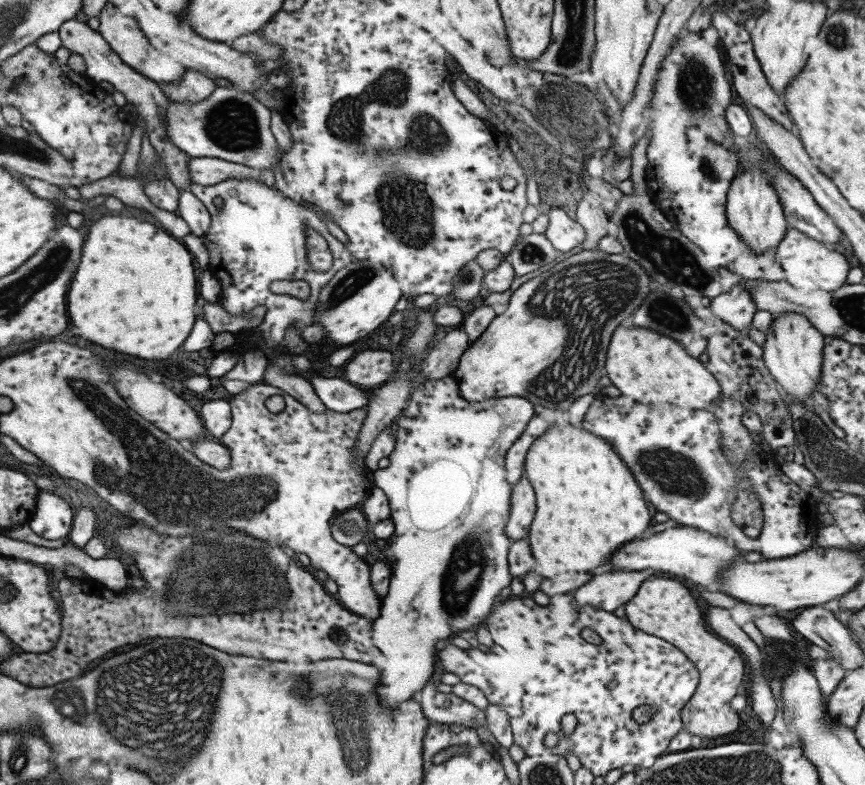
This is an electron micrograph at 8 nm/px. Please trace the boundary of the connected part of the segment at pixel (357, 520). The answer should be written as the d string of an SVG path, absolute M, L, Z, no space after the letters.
M352 507L336 514L331 521L331 535L336 542L344 546L353 547L358 542L365 541L366 532L368 532L367 518L359 507Z

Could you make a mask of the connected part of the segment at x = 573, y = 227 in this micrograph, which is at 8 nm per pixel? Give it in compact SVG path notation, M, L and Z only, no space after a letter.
M554 207L544 208L544 210L550 221L545 236L557 251L570 252L586 240L584 228L575 222L575 219L571 219L564 209Z

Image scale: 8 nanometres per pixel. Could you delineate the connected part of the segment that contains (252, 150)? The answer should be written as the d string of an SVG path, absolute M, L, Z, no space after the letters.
M216 86L207 99L196 103L170 101L165 129L169 141L192 158L220 158L249 168L275 172L281 168L276 157L278 144L270 131L270 111L252 93Z

